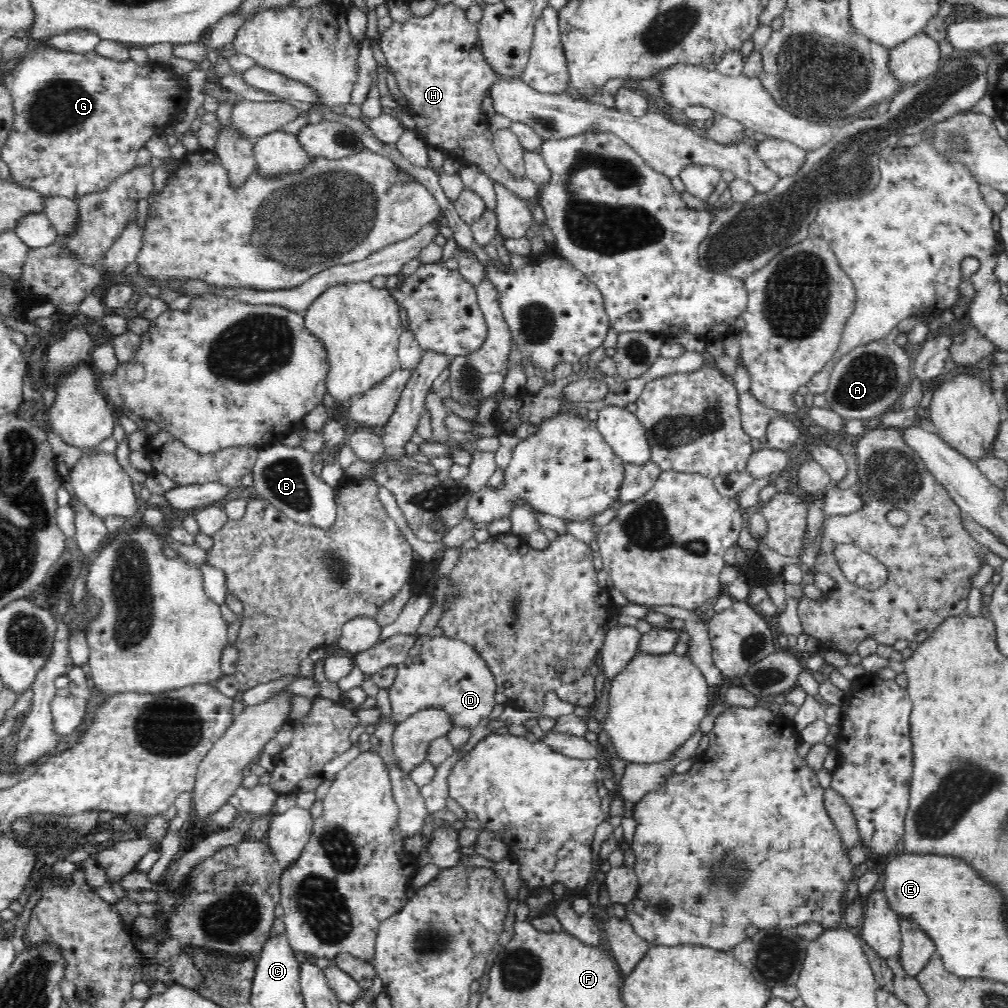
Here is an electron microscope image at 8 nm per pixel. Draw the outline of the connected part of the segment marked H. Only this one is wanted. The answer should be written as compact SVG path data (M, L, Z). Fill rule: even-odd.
M451 3L447 6L437 7L431 14L428 14L428 16L426 17L417 17L416 15L412 14L407 22L394 22L392 26L388 26L388 28L384 30L385 34L380 38L380 46L382 52L384 53L387 66L391 67L395 72L395 78L397 80L400 93L403 94L403 97L407 102L407 109L411 116L417 122L417 132L420 134L422 139L425 140L425 143L428 146L440 148L447 152L449 155L451 155L451 157L453 157L454 159L458 159L458 161L462 163L472 164L473 166L478 167L480 171L488 175L488 178L490 178L491 181L496 181L506 186L506 188L510 189L511 191L514 191L514 193L520 195L523 199L527 199L531 202L537 201L539 192L541 190L541 186L539 186L539 184L534 184L534 182L532 182L526 176L516 177L512 175L512 171L510 171L510 169L507 169L500 162L500 159L498 158L498 155L494 150L493 134L489 130L488 117L486 116L484 111L482 111L482 101L485 97L486 89L492 83L498 81L498 78L495 78L494 73L492 73L492 71L488 69L488 65L486 65L486 62L483 60L482 53L480 53L478 39L476 39L476 32L478 32L478 29L476 29L476 25L477 24L469 22L469 20L466 17L466 11L460 8L456 8L456 6L453 3Z

